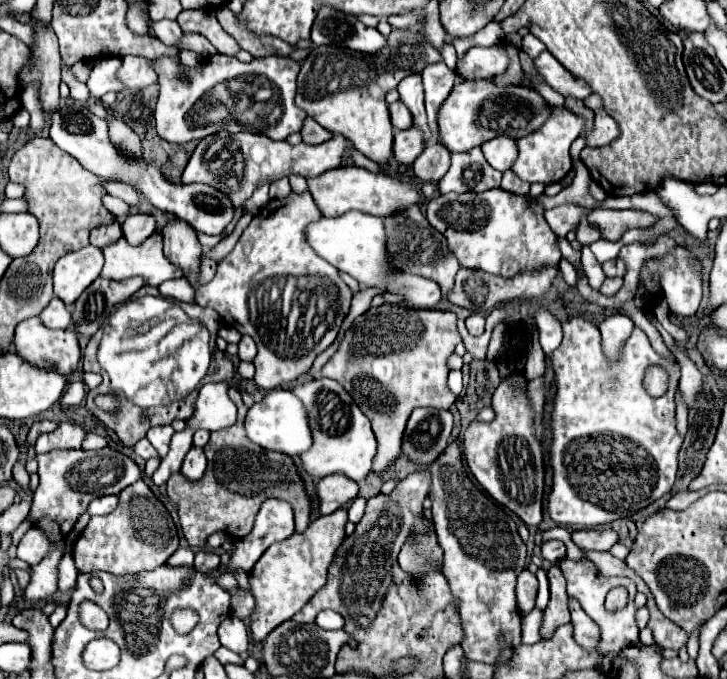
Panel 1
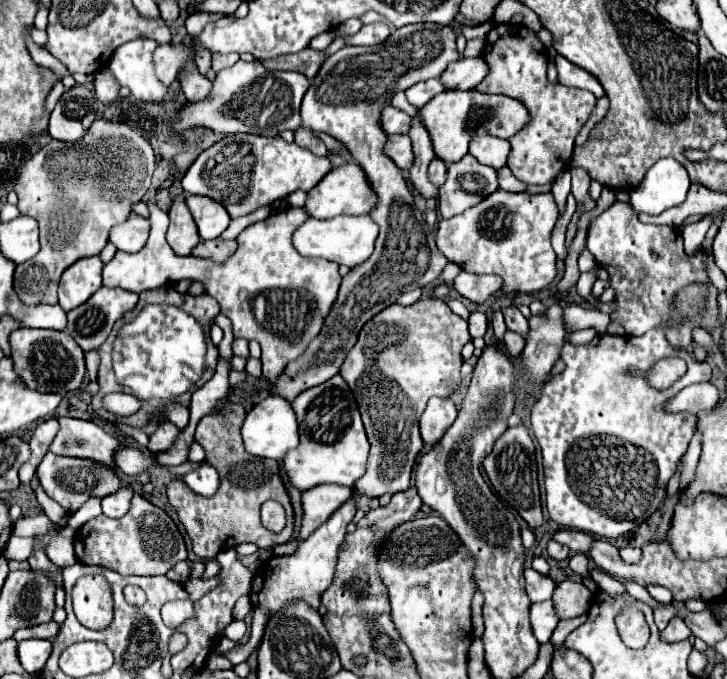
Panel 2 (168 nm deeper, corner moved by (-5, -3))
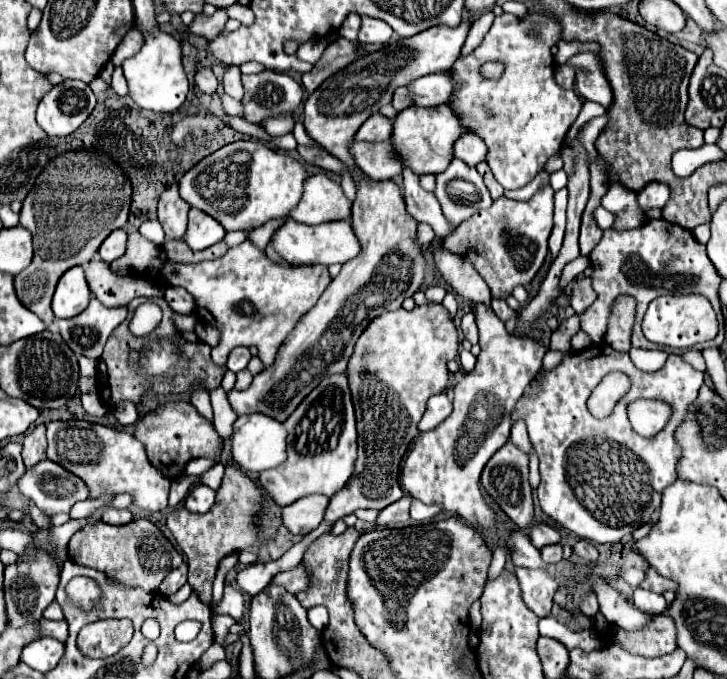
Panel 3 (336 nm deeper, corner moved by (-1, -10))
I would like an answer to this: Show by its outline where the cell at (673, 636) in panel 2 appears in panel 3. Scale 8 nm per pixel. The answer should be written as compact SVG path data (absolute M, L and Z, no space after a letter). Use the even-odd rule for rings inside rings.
M657 614L643 630L613 630L613 642L623 646L623 650L639 656L663 656L677 648L675 642L675 622L667 614Z

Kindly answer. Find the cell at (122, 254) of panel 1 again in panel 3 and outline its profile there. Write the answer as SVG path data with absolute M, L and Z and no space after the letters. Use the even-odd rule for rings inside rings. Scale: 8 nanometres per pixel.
M131 232L127 240L127 250L123 258L117 258L111 268L117 270L121 266L133 268L135 272L147 272L155 276L155 258L161 260L159 274L171 286L185 288L197 304L197 314L203 322L215 326L221 332L219 344L213 348L213 362L225 364L227 356L233 348L239 346L255 346L265 366L271 366L277 354L277 348L283 344L287 334L295 328L299 318L311 310L323 290L329 286L331 276L327 266L291 266L283 268L271 262L263 252L259 252L249 240L243 244L229 248L223 258L199 264L169 264L161 248L145 240L139 232Z

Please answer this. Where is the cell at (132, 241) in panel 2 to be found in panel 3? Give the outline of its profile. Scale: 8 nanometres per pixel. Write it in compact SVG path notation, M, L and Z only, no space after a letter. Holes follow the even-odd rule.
M115 230L113 234L109 234L109 238L101 244L99 248L99 258L107 264L111 264L113 260L117 260L119 256L125 254L127 248L127 232L125 230Z

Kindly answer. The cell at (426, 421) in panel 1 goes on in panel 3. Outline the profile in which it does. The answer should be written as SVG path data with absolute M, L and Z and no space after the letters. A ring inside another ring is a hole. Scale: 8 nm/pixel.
M435 394L429 398L427 402L427 410L419 422L419 430L427 432L433 430L435 426L439 426L447 416L451 414L451 402L445 394Z

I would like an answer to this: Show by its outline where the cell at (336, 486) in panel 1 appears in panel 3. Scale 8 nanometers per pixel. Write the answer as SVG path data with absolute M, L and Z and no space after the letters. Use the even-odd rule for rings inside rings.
M311 494L311 496L299 498L297 502L283 508L283 514L281 514L283 526L291 534L305 536L321 524L327 504L329 504L329 498L321 496L321 494Z

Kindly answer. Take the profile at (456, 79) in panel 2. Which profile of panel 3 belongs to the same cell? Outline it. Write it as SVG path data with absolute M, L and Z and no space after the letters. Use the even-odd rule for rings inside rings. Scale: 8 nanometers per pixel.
M439 72L439 74L427 74L415 82L411 82L411 86L407 86L407 90L411 90L411 100L413 106L439 106L445 104L453 92L453 82L449 78L447 72Z

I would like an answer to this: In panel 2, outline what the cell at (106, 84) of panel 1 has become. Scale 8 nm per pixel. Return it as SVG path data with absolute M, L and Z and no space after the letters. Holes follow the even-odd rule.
M135 39L111 55L109 71L115 81L119 87L127 87L139 101L161 101L167 91L153 73L151 55L155 47L157 43L151 39Z

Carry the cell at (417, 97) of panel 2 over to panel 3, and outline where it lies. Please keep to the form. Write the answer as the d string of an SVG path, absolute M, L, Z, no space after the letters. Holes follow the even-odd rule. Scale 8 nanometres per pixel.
M399 86L399 90L395 90L395 94L393 94L393 100L391 100L391 104L393 104L393 108L395 108L397 112L401 112L401 110L409 108L409 106L411 106L411 98L409 98L409 92L407 92L407 88Z

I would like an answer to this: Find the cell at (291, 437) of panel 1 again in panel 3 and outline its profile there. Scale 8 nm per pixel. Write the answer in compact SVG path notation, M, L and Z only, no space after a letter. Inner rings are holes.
M247 414L239 416L233 424L233 444L231 444L231 456L233 462L243 470L251 474L259 474L263 470L269 470L273 466L279 466L285 460L285 438L287 432L281 422L267 418L263 414Z

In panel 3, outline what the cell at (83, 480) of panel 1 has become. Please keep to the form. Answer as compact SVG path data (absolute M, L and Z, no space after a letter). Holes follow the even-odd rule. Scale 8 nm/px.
M43 460L27 470L17 486L47 516L69 512L75 502L87 498L85 482L51 460Z

